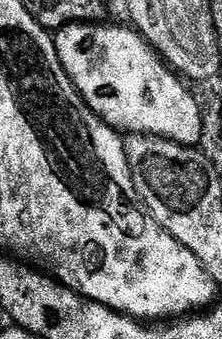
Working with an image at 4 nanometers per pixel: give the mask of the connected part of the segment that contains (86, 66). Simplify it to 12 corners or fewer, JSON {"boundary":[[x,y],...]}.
{"boundary":[[129,26],[53,36],[84,107],[114,133],[188,148],[190,85]]}

